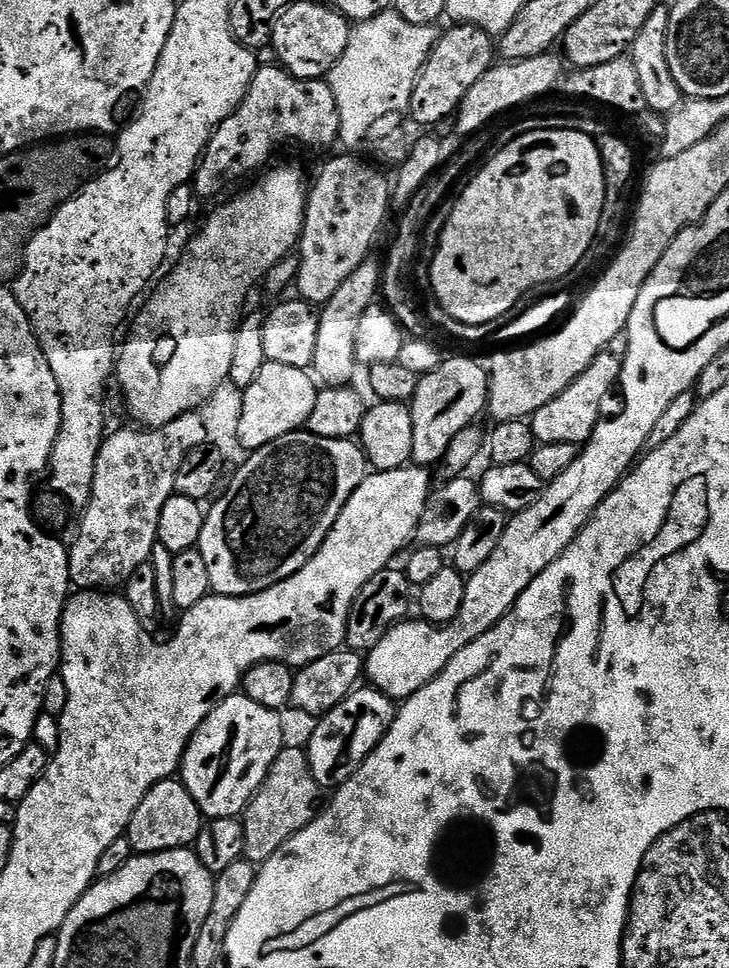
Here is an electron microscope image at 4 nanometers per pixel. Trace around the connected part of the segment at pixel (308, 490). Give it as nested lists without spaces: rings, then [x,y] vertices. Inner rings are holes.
[[[307,430],[286,434],[266,446],[262,446],[257,452],[251,453],[247,458],[249,459],[248,461],[245,462],[244,460],[239,465],[237,477],[231,483],[230,490],[222,496],[220,501],[213,503],[207,509],[204,525],[202,526],[202,534],[200,535],[198,547],[202,558],[206,558],[206,571],[210,574],[210,586],[212,587],[212,592],[217,596],[253,596],[254,593],[266,590],[270,586],[290,578],[298,570],[302,570],[302,566],[306,566],[308,559],[320,549],[322,542],[330,534],[338,514],[342,514],[342,506],[346,506],[346,502],[350,498],[350,494],[354,494],[354,490],[358,490],[358,486],[370,472],[368,457],[364,455],[363,448],[360,447],[355,439],[335,440],[334,438],[318,438]]]

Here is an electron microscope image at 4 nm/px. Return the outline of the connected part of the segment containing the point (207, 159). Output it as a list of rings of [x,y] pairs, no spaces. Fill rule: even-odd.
[[[279,66],[257,67],[246,98],[213,131],[208,149],[200,157],[194,177],[195,195],[216,196],[227,184],[247,181],[253,174],[267,169],[268,159],[279,144],[328,148],[339,139],[338,102],[334,102],[327,79],[303,80]]]

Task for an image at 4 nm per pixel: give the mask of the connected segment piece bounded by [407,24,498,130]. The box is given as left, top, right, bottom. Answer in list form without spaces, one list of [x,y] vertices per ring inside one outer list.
[[[456,24],[448,33],[441,35],[436,41],[436,45],[432,48],[431,54],[428,55],[426,66],[420,72],[418,82],[414,86],[414,94],[410,98],[410,106],[408,107],[407,115],[412,116],[412,120],[416,124],[421,124],[421,129],[428,130],[431,124],[440,124],[444,119],[455,117],[459,110],[460,103],[467,93],[470,91],[470,86],[474,82],[478,82],[480,78],[488,70],[490,70],[494,61],[498,56],[498,48],[494,43],[494,38],[486,30],[482,30],[473,24]]]

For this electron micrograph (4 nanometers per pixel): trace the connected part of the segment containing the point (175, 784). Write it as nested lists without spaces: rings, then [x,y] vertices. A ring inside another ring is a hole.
[[[173,778],[158,782],[146,794],[146,798],[138,802],[138,810],[134,810],[130,818],[126,835],[133,853],[169,852],[175,848],[195,845],[201,823],[202,813],[190,790],[186,790],[179,779]]]

